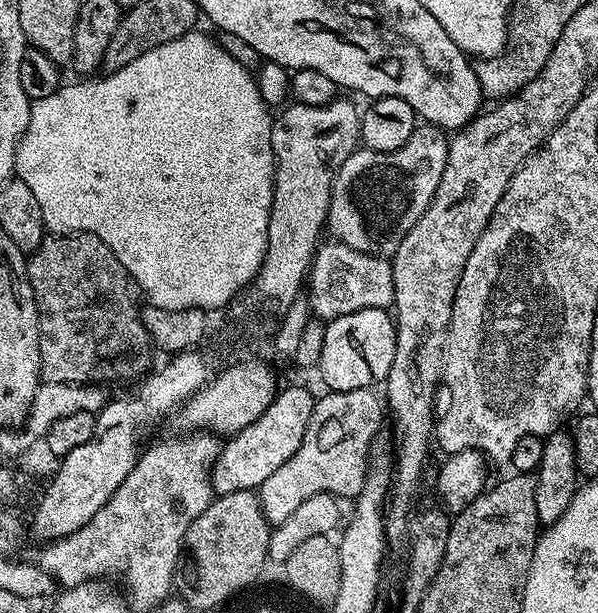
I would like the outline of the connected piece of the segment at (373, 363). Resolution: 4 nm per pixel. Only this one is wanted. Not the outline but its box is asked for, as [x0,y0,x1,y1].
[317,308,397,391]

